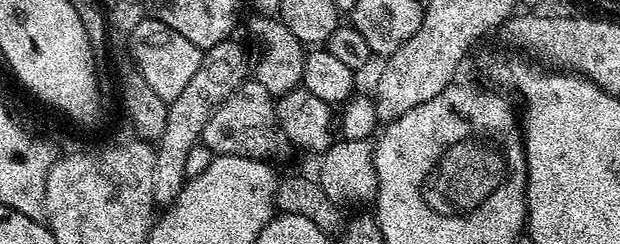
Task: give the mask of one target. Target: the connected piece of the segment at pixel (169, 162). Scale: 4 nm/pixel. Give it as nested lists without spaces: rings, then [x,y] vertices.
[[[236,40],[219,42],[203,51],[198,72],[186,84],[182,96],[168,103],[166,116],[166,132],[155,143],[156,167],[154,168],[153,203],[157,207],[167,208],[176,201],[184,191],[186,181],[186,155],[204,136],[204,129],[210,116],[221,102],[226,101],[239,86],[243,86],[250,78],[250,58]]]

